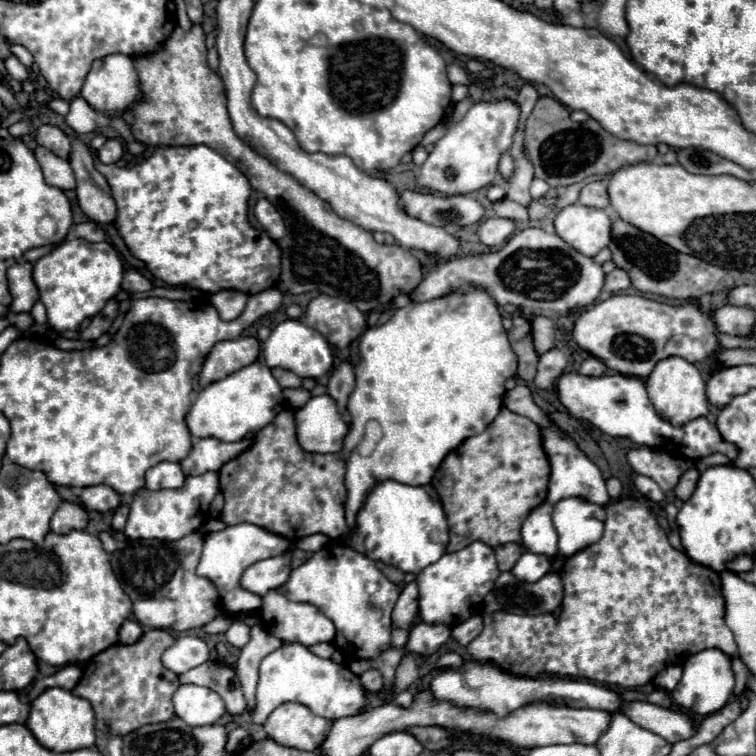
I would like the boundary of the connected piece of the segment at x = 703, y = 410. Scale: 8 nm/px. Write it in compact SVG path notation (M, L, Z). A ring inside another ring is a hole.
M670 356L666 360L660 360L652 374L646 378L648 396L658 412L660 418L668 420L672 426L684 426L690 420L696 420L700 416L708 416L708 400L706 400L706 386L704 380L694 364L690 364L684 358Z

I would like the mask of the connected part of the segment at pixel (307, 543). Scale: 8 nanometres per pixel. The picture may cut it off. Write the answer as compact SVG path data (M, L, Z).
M312 534L312 536L306 536L306 538L298 540L296 546L298 546L300 550L306 550L306 552L318 552L320 548L324 548L326 542L328 542L326 536L322 536L322 534Z

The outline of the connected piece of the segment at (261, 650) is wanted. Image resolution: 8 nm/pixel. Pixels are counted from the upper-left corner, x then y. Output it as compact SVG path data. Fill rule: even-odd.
M254 624L250 628L250 642L240 650L238 664L236 664L236 674L240 678L242 692L246 696L248 712L252 712L252 704L256 704L254 692L256 692L256 684L258 684L260 660L280 646L282 646L282 642L278 638L274 638L268 630L264 630L260 624Z

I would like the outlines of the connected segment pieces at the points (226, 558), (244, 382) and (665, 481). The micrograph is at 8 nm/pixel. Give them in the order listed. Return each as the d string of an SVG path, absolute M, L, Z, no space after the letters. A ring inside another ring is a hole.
M254 524L228 526L224 530L210 532L206 536L202 558L200 558L200 564L196 568L196 574L212 580L212 584L218 588L220 606L222 606L222 612L226 616L238 616L238 614L244 614L244 612L254 612L254 610L260 608L262 598L240 586L240 578L242 578L244 570L258 560L264 560L264 558L278 556L278 554L286 552L288 546L290 546L290 542L286 538L282 538L274 532L268 532L260 526L254 526Z
M254 362L234 374L230 374L224 380L212 382L210 386L202 388L194 406L190 408L186 416L186 424L196 438L212 436L218 440L244 440L268 426L274 416L278 414L278 400L282 396L282 388L274 380L270 368L262 362Z
M646 446L630 450L628 464L634 468L636 474L656 480L660 484L660 488L664 488L664 492L674 490L674 486L678 484L678 480L682 476L682 470L678 468L676 460L670 454L658 452L658 450L646 448Z

